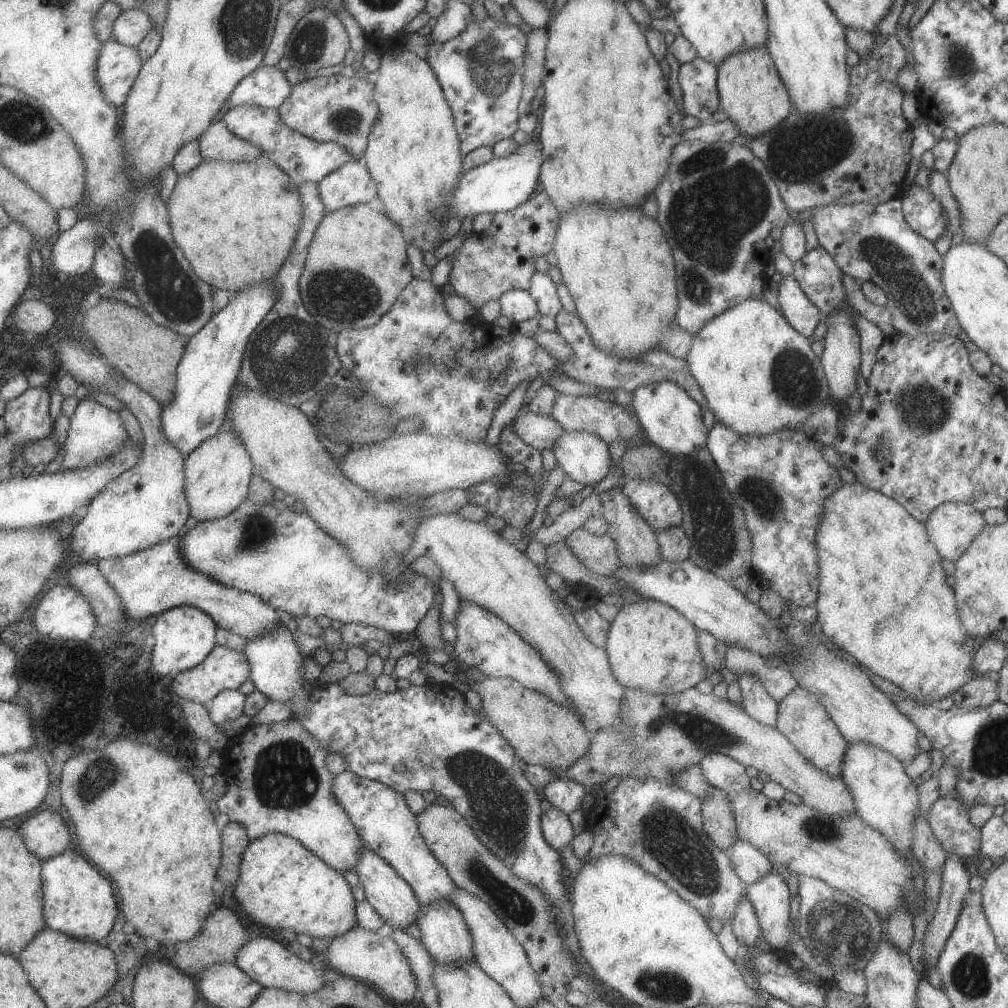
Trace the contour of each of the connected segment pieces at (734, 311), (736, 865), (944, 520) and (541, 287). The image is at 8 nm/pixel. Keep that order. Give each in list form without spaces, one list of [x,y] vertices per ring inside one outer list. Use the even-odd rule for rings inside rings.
[[[743,300],[741,304],[729,308],[727,312],[711,318],[709,322],[705,322],[701,326],[701,330],[693,336],[693,344],[689,348],[689,354],[685,358],[687,366],[689,366],[689,372],[691,376],[695,378],[695,382],[699,384],[699,390],[701,394],[707,398],[707,404],[709,404],[709,410],[713,412],[715,416],[715,422],[721,422],[729,428],[733,428],[739,436],[767,436],[767,434],[773,434],[773,432],[781,432],[781,430],[787,430],[787,428],[793,428],[795,424],[801,424],[805,422],[805,418],[809,414],[813,414],[817,408],[821,408],[823,402],[831,402],[831,390],[829,390],[829,382],[827,382],[827,376],[825,376],[825,370],[821,366],[821,358],[813,354],[811,350],[811,344],[809,344],[809,338],[805,338],[803,334],[799,334],[789,322],[787,318],[783,316],[781,310],[769,306],[765,300]]]
[[[737,840],[727,850],[727,856],[731,860],[735,874],[743,880],[745,886],[761,880],[763,876],[767,876],[771,872],[771,860],[759,848],[755,848],[751,842]]]
[[[951,502],[933,508],[923,524],[941,560],[947,558],[951,562],[955,562],[969,548],[973,538],[985,526],[981,512],[973,506]]]
[[[535,270],[533,276],[531,276],[531,286],[529,286],[527,292],[535,300],[537,310],[539,310],[541,316],[547,314],[547,316],[555,318],[563,310],[563,304],[557,296],[557,284],[551,282],[547,272],[537,272]]]

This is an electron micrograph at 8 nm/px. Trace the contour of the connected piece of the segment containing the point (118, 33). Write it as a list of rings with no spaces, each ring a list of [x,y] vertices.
[[[131,8],[131,10],[123,10],[113,22],[113,38],[123,46],[137,48],[139,42],[145,38],[145,34],[149,34],[153,28],[155,22],[145,10]]]

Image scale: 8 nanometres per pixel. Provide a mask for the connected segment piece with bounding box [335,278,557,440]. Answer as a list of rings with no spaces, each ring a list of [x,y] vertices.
[[[413,278],[409,286],[401,290],[393,308],[381,316],[377,326],[363,330],[345,330],[337,334],[335,354],[341,360],[343,368],[359,380],[359,388],[377,398],[383,408],[393,410],[393,414],[401,420],[421,418],[421,430],[427,434],[445,438],[455,434],[467,440],[485,440],[491,414],[499,404],[503,404],[507,394],[523,380],[533,382],[535,376],[541,376],[547,386],[547,380],[553,374],[553,366],[557,362],[533,338],[521,336],[517,328],[503,330],[481,322],[479,318],[463,320],[463,324],[453,322],[445,312],[441,290],[437,290],[433,282],[417,278]]]

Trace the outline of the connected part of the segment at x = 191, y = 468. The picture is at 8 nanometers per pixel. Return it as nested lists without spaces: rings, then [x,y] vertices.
[[[227,426],[219,428],[213,438],[201,442],[185,458],[185,494],[187,504],[191,508],[191,516],[199,522],[211,522],[229,516],[249,496],[249,484],[253,476],[251,470],[251,456],[237,438],[237,434],[233,434],[233,430],[227,430]]]

